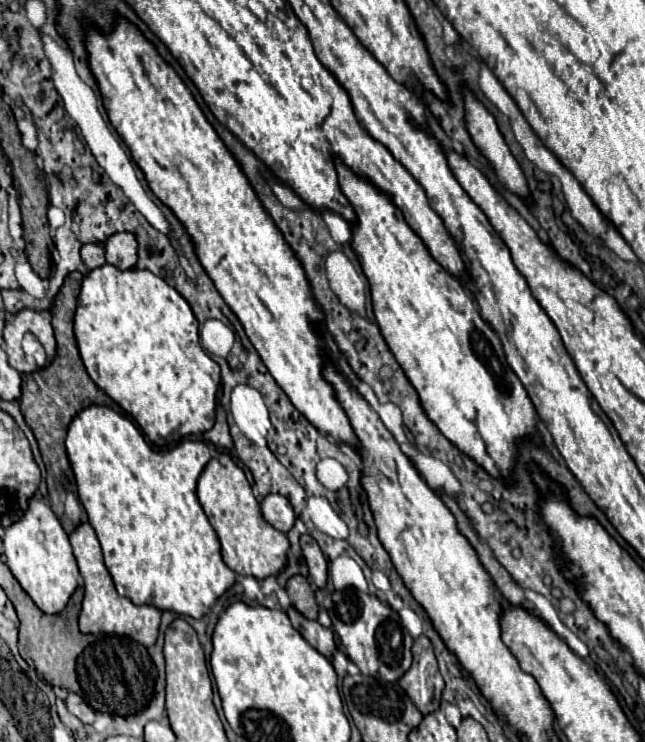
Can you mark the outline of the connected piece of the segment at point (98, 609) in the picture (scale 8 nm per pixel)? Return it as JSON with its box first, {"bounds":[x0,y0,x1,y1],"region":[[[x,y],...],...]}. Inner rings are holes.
{"bounds":[71,523,161,647],"region":[[[89,523],[79,527],[79,531],[71,535],[71,545],[73,545],[75,559],[79,563],[81,577],[85,581],[85,599],[83,599],[83,609],[79,615],[81,633],[115,633],[115,635],[127,635],[145,647],[153,645],[159,637],[159,623],[161,623],[159,609],[147,607],[147,605],[137,607],[127,597],[119,597],[119,593],[115,591],[113,579],[103,563],[99,539]]]}

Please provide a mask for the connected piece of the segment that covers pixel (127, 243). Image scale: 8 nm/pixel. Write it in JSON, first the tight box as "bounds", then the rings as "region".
{"bounds":[105,233,137,271],"region":[[[119,233],[119,235],[113,235],[107,245],[105,245],[105,251],[107,251],[107,263],[115,265],[117,269],[121,271],[127,271],[127,269],[133,269],[135,263],[137,263],[137,251],[135,251],[135,237],[131,233]]]}

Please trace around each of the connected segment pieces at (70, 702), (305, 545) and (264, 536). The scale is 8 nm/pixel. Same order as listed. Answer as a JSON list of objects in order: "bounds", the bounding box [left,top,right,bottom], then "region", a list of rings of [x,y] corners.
[{"bounds":[67,693,95,725],"region":[[[69,693],[69,697],[67,697],[67,709],[77,717],[77,719],[81,719],[83,723],[87,723],[87,725],[91,725],[93,721],[95,721],[95,711],[79,697],[79,695],[75,695],[75,693]]]},{"bounds":[301,535,327,589],"region":[[[303,535],[301,549],[303,549],[303,555],[305,555],[305,561],[307,561],[307,567],[309,567],[309,577],[311,577],[313,585],[317,589],[325,587],[325,583],[327,583],[327,559],[323,557],[319,545],[309,535]]]},{"bounds":[197,455,289,579],"region":[[[219,455],[207,463],[197,483],[197,497],[205,515],[217,531],[223,561],[237,575],[253,575],[257,579],[265,579],[277,575],[285,567],[289,551],[287,535],[263,519],[261,507],[253,497],[243,469],[239,469],[229,455]]]}]

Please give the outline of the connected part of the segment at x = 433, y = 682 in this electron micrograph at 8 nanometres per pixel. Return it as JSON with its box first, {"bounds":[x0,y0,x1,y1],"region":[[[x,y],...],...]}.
{"bounds":[399,635,445,715],"region":[[[425,635],[415,639],[413,665],[399,679],[399,685],[423,715],[435,713],[439,709],[445,683],[437,669],[437,659],[431,641]]]}

